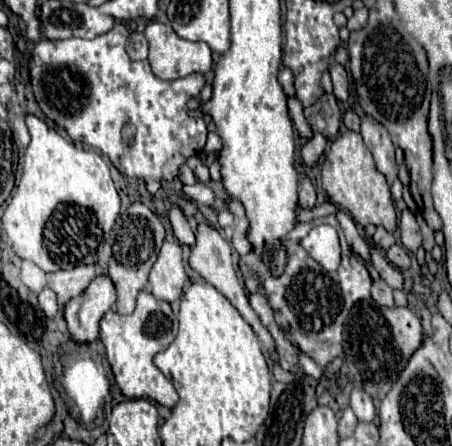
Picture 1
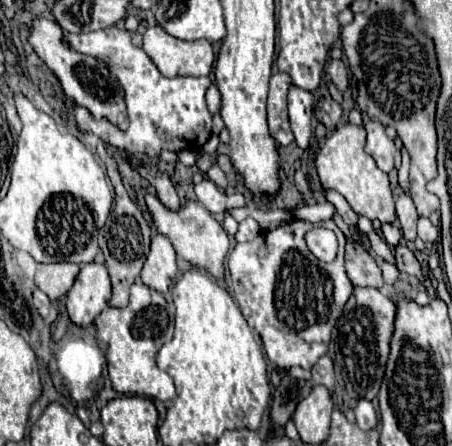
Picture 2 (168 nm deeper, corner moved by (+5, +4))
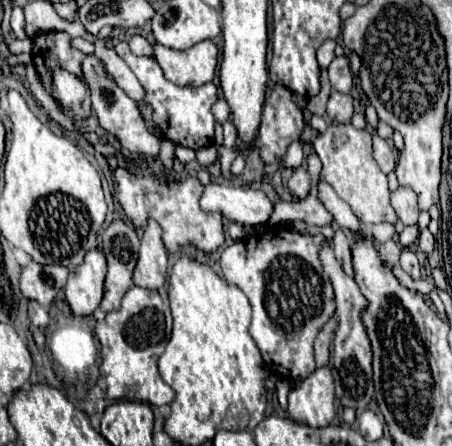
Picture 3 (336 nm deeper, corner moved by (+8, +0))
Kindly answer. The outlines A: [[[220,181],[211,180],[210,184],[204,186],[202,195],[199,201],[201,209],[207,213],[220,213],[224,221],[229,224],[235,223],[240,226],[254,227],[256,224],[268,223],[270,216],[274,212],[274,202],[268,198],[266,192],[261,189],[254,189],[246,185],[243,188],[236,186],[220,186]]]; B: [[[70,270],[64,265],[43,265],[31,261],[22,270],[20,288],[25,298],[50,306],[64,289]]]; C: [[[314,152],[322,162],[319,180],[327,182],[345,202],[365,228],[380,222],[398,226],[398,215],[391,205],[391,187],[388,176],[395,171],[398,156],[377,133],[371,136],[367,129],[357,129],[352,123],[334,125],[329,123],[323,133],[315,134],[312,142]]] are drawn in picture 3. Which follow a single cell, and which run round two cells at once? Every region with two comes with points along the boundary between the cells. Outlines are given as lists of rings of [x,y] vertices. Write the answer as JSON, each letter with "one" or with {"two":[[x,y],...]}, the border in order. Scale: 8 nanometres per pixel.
{"A":"one","B":"one","C":{"two":[[373,136],[371,145],[372,156],[377,166],[386,175]]}}

